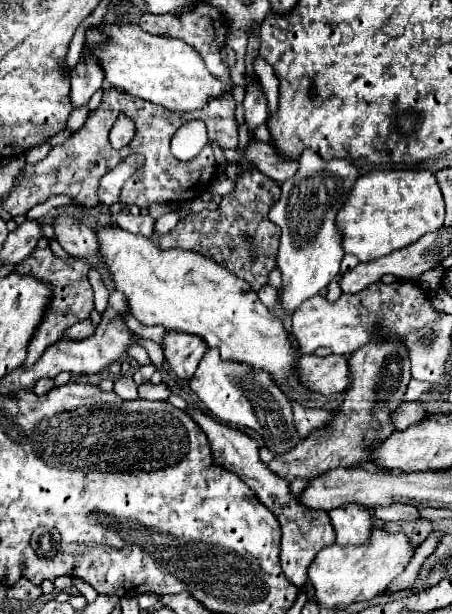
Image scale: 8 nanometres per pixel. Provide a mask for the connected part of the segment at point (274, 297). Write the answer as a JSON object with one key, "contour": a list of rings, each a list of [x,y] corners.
{"contour":[[[270,285],[260,287],[258,297],[260,297],[260,301],[262,301],[266,307],[274,307],[274,305],[278,303],[278,291],[276,291],[274,287],[270,287]]]}

